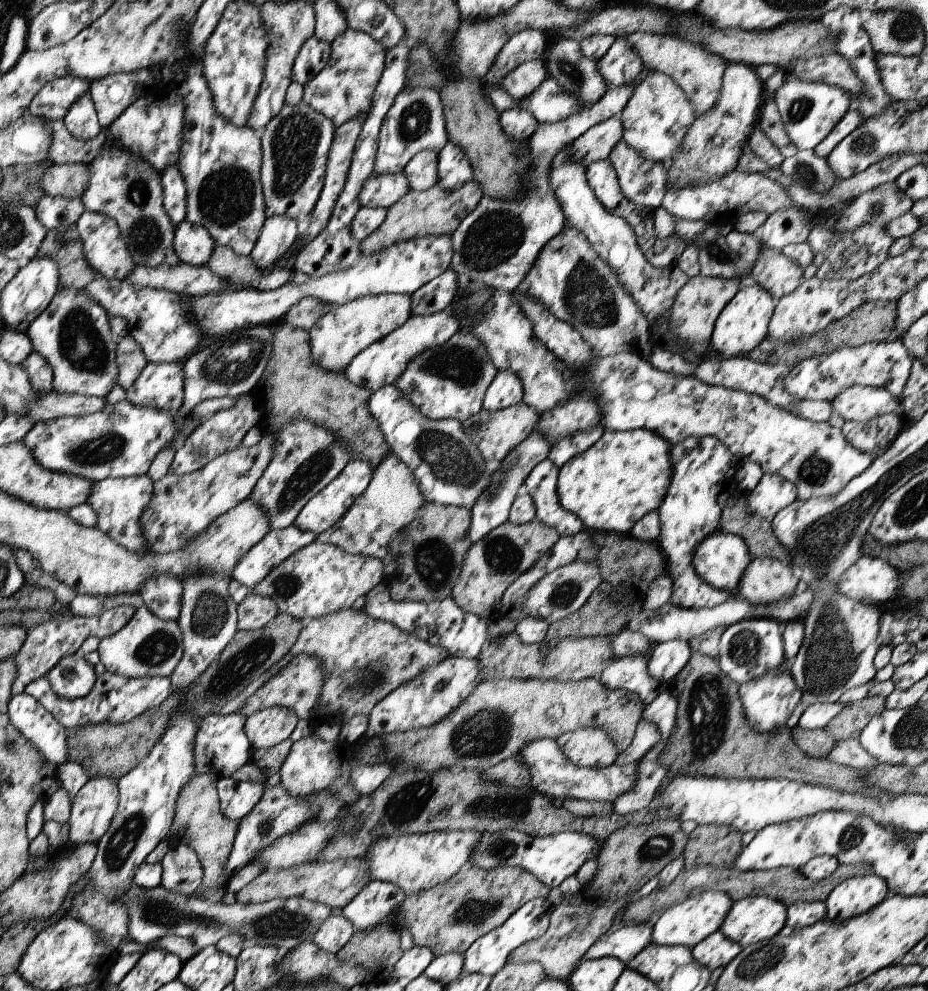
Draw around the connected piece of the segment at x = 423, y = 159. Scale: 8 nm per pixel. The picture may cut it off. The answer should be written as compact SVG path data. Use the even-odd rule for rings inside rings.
M423 150L418 152L404 167L404 176L408 179L409 187L418 191L428 190L438 182L438 152Z

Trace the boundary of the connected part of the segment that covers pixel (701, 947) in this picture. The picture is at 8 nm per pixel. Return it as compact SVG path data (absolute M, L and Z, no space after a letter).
M718 930L699 942L692 949L692 954L700 965L716 973L730 964L742 949L738 942L726 938L726 935Z

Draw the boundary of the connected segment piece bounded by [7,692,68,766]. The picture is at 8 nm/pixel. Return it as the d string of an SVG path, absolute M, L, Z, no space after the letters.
M30 694L11 696L7 714L10 722L42 752L46 761L56 766L68 762L67 732Z

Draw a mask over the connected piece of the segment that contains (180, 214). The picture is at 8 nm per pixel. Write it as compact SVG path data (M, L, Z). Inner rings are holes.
M170 166L170 170L162 172L161 182L164 184L166 214L169 214L173 225L177 227L186 221L186 184L176 166Z

